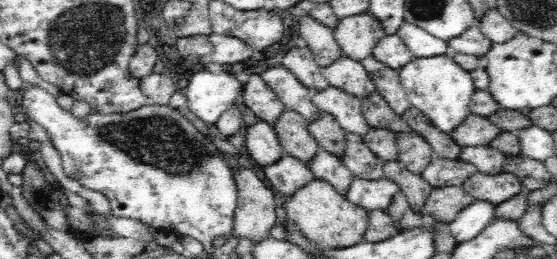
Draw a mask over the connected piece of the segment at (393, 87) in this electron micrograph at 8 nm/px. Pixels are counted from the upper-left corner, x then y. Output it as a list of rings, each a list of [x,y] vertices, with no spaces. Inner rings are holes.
[[[373,55],[362,59],[361,62],[369,73],[370,79],[374,81],[377,92],[398,115],[401,116],[406,109],[411,107],[406,92],[403,90],[398,71],[384,65]]]

